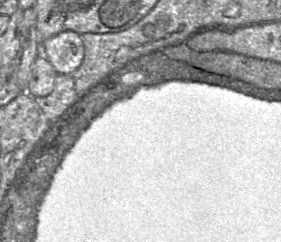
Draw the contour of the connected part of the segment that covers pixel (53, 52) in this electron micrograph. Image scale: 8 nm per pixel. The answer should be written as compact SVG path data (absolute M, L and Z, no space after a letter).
M65 30L41 43L41 53L57 73L72 74L84 58L84 44L79 33Z

